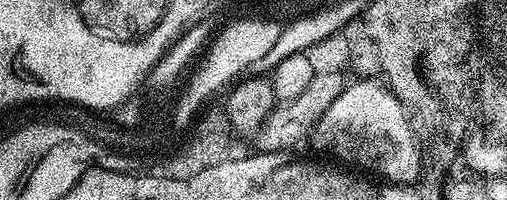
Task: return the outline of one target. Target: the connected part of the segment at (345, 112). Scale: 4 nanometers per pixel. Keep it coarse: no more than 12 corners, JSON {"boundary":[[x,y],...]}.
{"boundary":[[348,82],[315,122],[316,149],[380,178],[413,179],[401,101]]}

